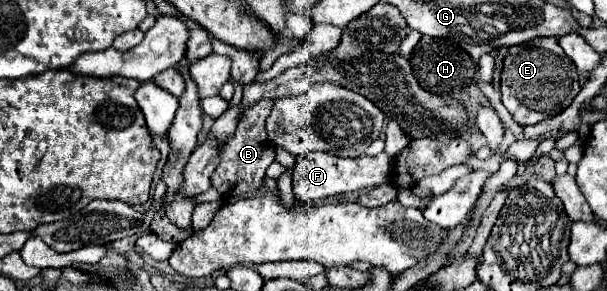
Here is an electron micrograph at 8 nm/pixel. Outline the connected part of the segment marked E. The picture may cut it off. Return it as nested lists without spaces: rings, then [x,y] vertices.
[[[535,38],[527,44],[511,46],[505,60],[503,60],[501,102],[519,126],[531,126],[531,124],[537,124],[541,120],[557,116],[559,112],[563,112],[571,104],[571,100],[577,96],[579,90],[581,90],[581,86],[579,86],[579,80],[577,80],[577,68],[571,62],[571,58],[565,56],[563,48],[559,46],[559,42],[555,38]]]

